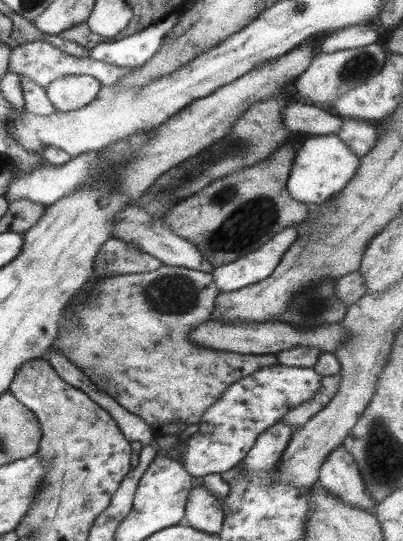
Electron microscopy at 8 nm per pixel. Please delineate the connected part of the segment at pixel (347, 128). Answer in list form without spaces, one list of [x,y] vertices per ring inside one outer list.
[[[340,118],[341,125],[335,134],[358,157],[364,156],[377,141],[376,126],[364,120]]]

